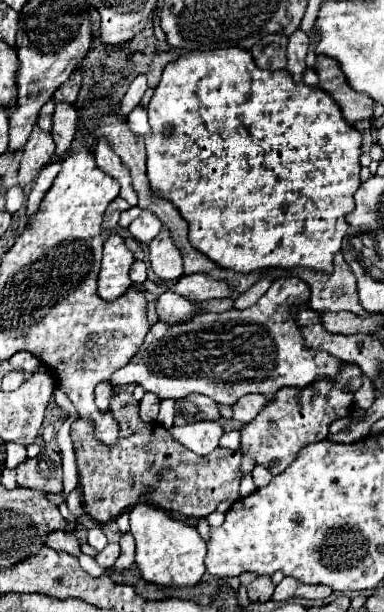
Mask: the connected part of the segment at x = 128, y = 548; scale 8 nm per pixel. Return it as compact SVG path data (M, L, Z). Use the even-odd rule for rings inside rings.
M127 532L121 538L121 554L119 554L113 570L115 572L125 572L133 562L135 562L135 542L133 542L131 532Z

